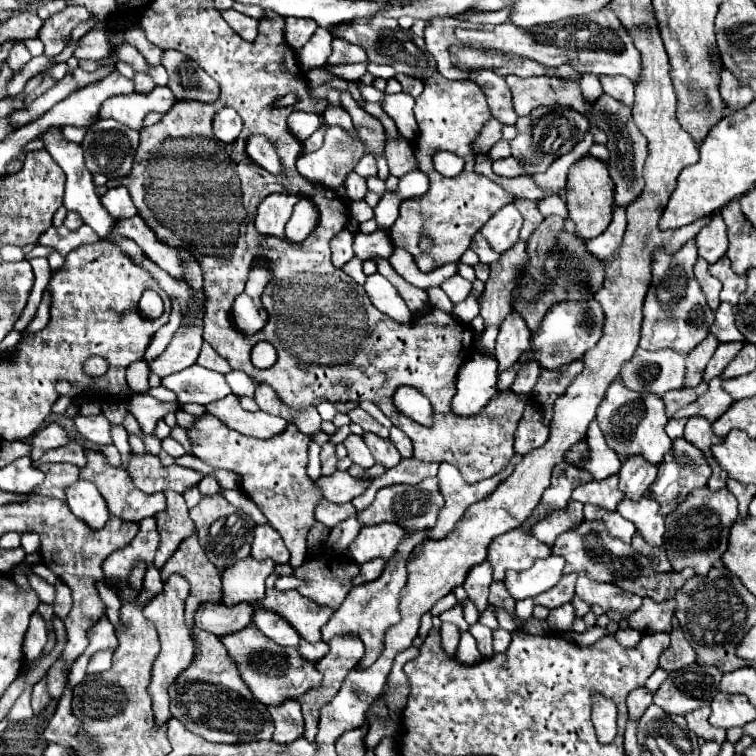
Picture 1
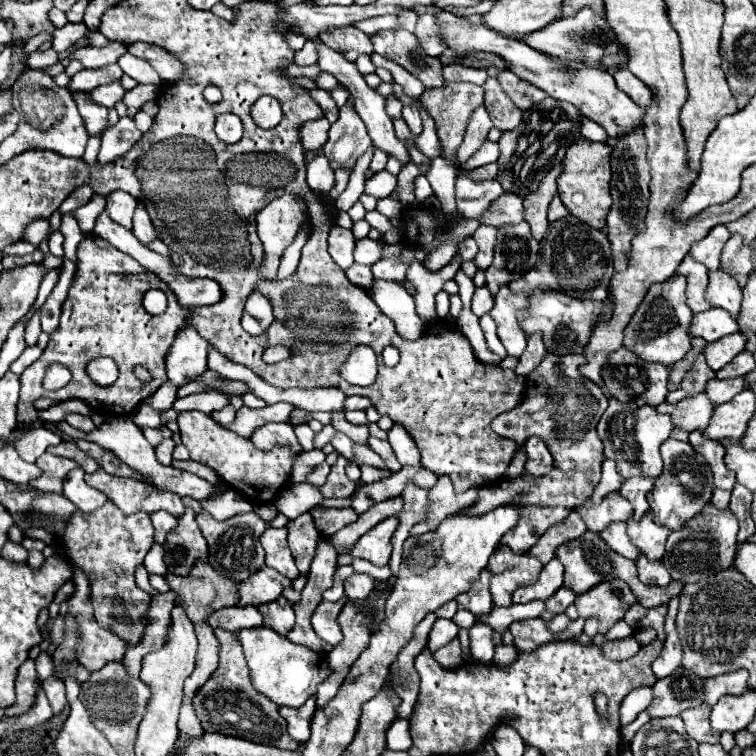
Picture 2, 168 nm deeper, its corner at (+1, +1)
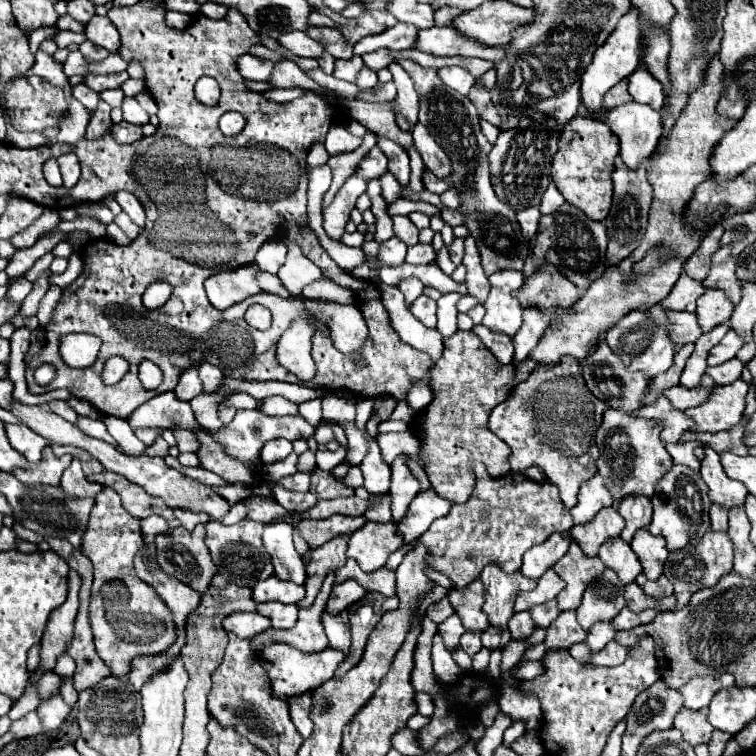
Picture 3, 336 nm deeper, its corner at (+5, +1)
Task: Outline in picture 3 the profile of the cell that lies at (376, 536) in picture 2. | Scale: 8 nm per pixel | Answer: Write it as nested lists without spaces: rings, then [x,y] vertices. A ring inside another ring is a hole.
[[[366,522],[348,542],[346,556],[354,558],[364,572],[382,568],[388,556],[404,544],[394,522]]]

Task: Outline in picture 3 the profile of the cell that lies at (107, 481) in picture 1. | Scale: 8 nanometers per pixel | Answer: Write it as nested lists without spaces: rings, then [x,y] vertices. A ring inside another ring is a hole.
[[[100,472],[100,474],[92,474],[88,476],[90,482],[98,482],[102,486],[108,486],[112,490],[116,490],[116,494],[122,500],[122,506],[128,514],[136,516],[136,518],[148,518],[152,514],[162,516],[172,528],[180,526],[180,522],[176,520],[172,508],[166,506],[166,502],[162,498],[150,496],[148,492],[144,492],[138,484],[128,482],[124,476],[112,474],[112,472]]]

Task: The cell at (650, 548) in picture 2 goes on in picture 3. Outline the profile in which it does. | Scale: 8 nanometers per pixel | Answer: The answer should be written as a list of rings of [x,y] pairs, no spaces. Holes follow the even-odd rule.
[[[646,528],[638,530],[630,542],[632,550],[636,552],[638,560],[642,562],[644,574],[650,580],[656,580],[662,574],[664,568],[664,560],[668,558],[668,550],[666,550],[666,542],[662,536],[654,536],[650,534]]]

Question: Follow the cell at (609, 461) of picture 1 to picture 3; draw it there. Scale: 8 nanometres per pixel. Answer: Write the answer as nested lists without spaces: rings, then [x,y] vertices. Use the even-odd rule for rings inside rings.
[[[596,474],[592,480],[584,482],[584,486],[580,488],[580,494],[578,494],[578,504],[570,512],[572,512],[572,518],[576,524],[584,524],[584,522],[592,520],[602,506],[610,506],[612,502],[614,500],[612,500],[610,490],[604,486],[604,478],[600,474]]]

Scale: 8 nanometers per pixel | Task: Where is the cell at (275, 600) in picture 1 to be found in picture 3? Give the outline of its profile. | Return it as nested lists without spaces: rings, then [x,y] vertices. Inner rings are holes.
[[[324,610],[322,626],[326,630],[330,648],[348,654],[350,650],[350,630],[348,630],[348,612],[342,610],[340,614],[330,614]]]

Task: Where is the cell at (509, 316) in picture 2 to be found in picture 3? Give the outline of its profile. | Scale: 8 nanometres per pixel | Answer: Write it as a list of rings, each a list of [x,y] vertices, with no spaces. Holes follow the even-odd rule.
[[[502,270],[490,276],[492,288],[488,300],[484,302],[486,316],[482,322],[486,328],[490,328],[492,332],[502,332],[508,338],[514,338],[522,324],[522,308],[516,298],[516,292],[520,290],[522,282],[522,272],[514,270]]]

